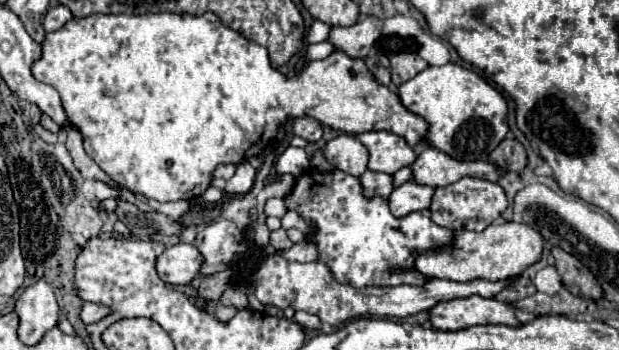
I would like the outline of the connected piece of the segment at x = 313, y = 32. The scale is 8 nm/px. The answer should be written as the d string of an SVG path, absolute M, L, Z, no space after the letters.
M313 21L307 31L307 43L321 43L327 39L327 35L329 35L329 27L321 21Z

